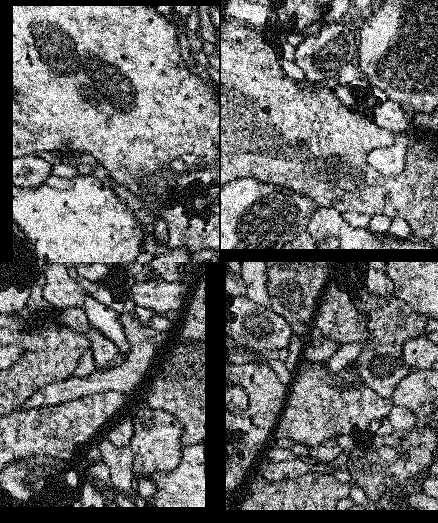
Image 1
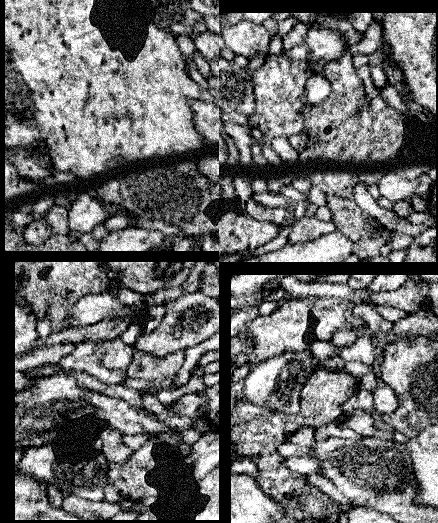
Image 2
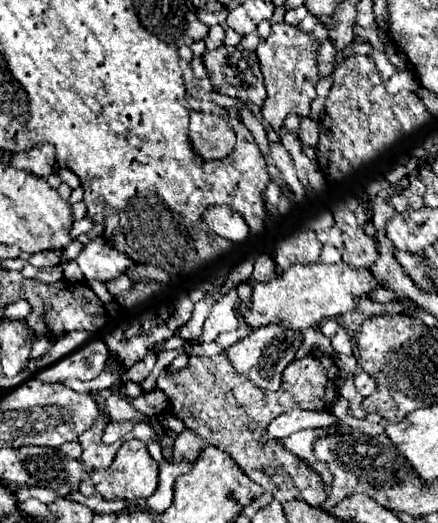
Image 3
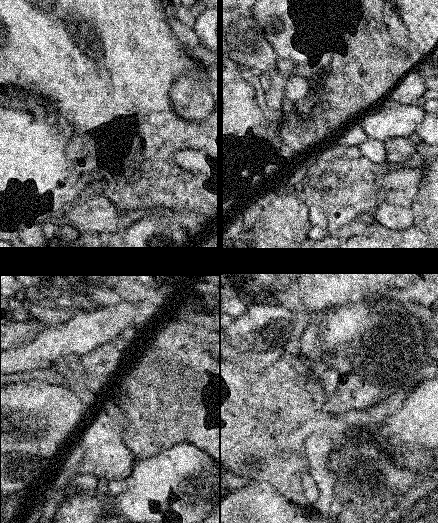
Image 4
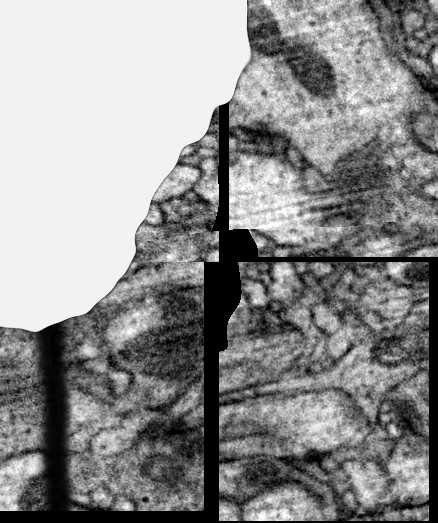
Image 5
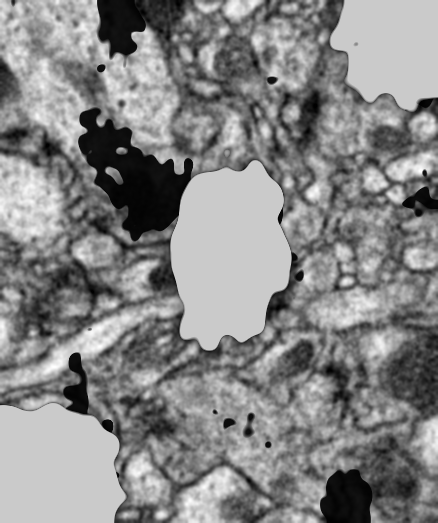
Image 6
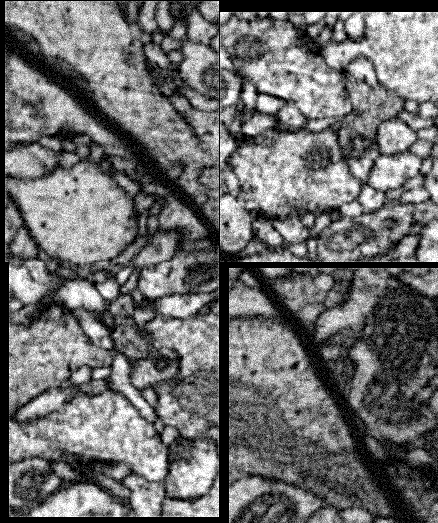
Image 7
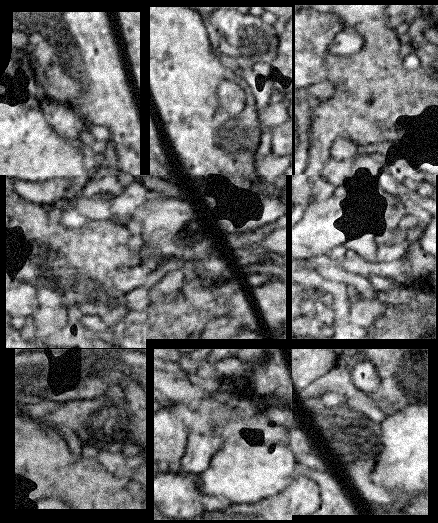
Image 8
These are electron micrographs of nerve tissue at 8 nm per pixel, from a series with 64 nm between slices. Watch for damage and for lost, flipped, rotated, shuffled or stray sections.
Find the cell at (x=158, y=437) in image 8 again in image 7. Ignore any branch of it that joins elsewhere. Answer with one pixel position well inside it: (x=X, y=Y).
(x=193, y=464)

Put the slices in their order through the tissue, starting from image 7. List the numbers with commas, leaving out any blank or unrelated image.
7, 1, 5, 4, 6, 3, 2, 8

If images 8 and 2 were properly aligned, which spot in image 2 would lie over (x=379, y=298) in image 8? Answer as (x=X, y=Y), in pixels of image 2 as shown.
(x=386, y=326)

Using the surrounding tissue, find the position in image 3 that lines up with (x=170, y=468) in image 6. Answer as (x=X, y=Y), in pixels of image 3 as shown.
(x=163, y=458)

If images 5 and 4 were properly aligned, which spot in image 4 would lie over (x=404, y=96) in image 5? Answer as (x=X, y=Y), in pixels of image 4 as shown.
(x=168, y=64)

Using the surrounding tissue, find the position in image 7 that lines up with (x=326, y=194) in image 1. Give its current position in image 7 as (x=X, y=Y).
(x=330, y=494)

